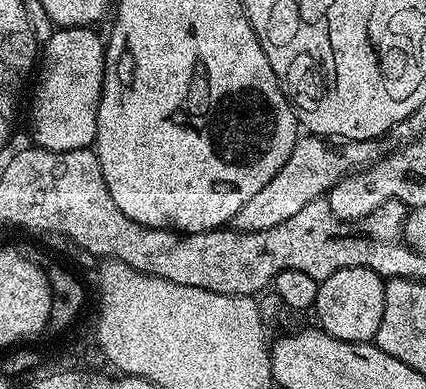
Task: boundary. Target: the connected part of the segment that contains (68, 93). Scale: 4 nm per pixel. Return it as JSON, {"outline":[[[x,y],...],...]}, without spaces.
{"outline":[[[92,26],[62,27],[40,48],[37,88],[33,91],[33,139],[36,146],[48,151],[92,148],[97,137],[97,114],[105,76],[106,40],[96,35]]]}

